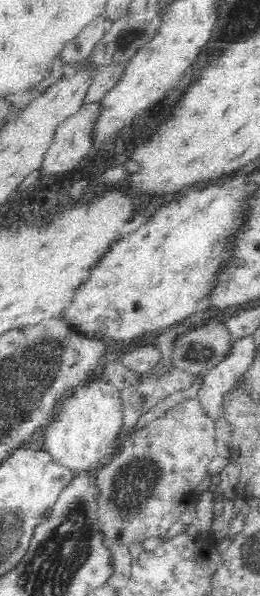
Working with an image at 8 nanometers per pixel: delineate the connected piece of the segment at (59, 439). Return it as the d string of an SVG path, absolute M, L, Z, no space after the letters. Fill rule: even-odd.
M109 381L88 382L82 388L76 388L64 402L56 414L56 420L46 428L46 452L50 452L54 460L66 464L77 473L89 470L101 462L116 437L123 431L123 400L121 389Z

